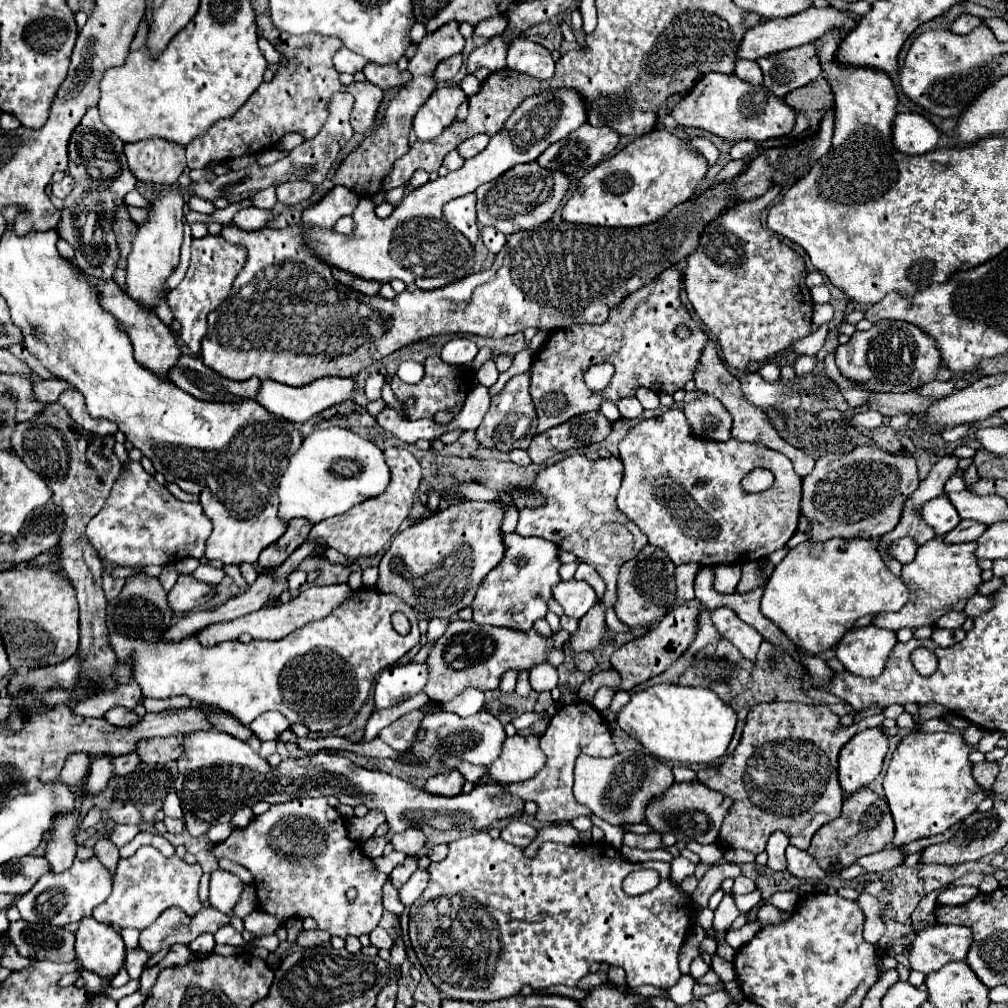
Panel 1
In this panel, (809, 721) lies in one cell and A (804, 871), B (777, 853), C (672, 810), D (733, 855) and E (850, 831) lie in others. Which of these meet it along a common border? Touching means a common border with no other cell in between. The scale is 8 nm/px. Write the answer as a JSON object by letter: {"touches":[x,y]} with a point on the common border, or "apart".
{"A":{"touches":[797,847]},"B":{"touches":[772,833]},"C":{"touches":[722,794]},"D":{"touches":[741,848]},"E":{"touches":[827,823]}}

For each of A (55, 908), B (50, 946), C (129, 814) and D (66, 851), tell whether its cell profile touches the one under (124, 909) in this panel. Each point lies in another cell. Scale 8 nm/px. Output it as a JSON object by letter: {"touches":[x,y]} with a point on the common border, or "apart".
{"A":{"touches":[106,897]},"B":"apart","C":"apart","D":"apart"}

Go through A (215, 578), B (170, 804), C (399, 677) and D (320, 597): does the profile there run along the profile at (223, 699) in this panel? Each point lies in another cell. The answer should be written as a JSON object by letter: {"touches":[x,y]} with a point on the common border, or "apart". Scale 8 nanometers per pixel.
{"A":"apart","B":"apart","C":{"touches":[382,671]},"D":{"touches":[305,624]}}

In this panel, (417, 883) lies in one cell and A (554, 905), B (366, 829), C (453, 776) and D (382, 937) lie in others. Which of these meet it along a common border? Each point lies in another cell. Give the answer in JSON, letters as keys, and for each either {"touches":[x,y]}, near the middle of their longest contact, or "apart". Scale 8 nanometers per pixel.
{"A":{"touches":[424,889]},"B":"apart","C":"apart","D":"apart"}

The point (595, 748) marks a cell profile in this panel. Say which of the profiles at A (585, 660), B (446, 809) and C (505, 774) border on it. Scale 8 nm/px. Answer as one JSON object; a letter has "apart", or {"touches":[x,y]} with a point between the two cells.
{"A":"apart","B":{"touches":[513,794]},"C":{"touches":[534,773]}}

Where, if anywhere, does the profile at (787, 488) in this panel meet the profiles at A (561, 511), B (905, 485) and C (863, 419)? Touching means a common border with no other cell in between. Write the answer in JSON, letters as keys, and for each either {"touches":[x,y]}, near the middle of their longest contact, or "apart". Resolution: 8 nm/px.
{"A":{"touches":[620,509]},"B":{"touches":[801,496]},"C":"apart"}

